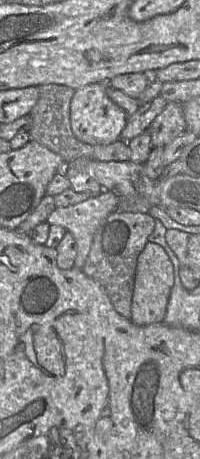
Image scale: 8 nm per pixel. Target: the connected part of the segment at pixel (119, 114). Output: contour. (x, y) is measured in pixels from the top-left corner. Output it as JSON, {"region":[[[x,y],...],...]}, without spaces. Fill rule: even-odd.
{"region":[[[94,83],[75,90],[70,104],[70,122],[74,136],[89,145],[108,145],[120,139],[128,118],[107,95],[106,83]]]}

